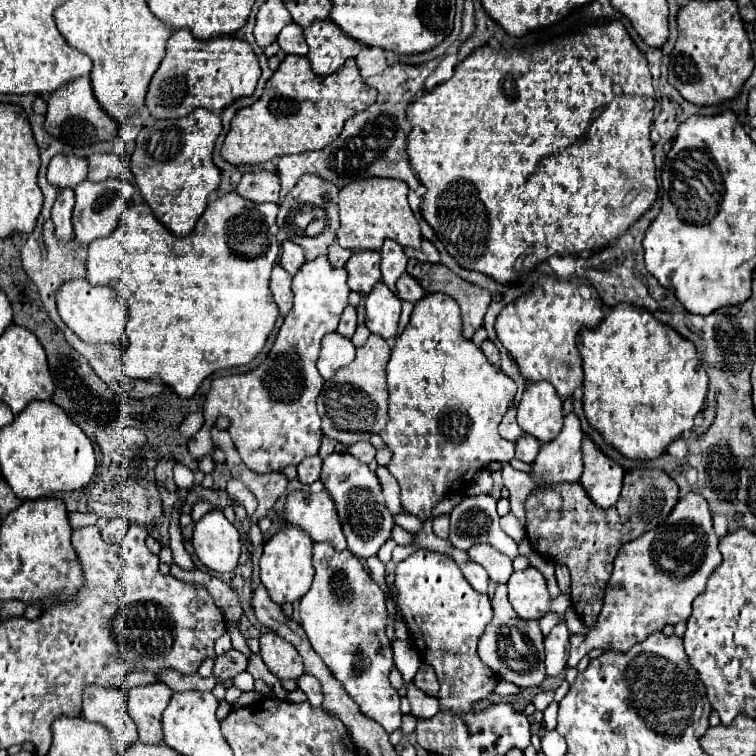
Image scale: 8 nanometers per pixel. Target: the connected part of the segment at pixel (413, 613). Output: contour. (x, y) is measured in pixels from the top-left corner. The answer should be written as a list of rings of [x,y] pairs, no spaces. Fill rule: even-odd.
[[[415,551],[401,563],[397,563],[395,569],[395,587],[397,587],[397,605],[403,613],[403,619],[407,627],[411,627],[411,643],[417,647],[421,653],[423,661],[429,663],[439,679],[439,709],[441,711],[451,711],[453,715],[465,715],[473,711],[473,705],[479,701],[485,701],[499,679],[495,673],[479,659],[477,655],[477,643],[491,621],[491,601],[487,595],[477,593],[467,579],[463,579],[463,573],[459,571],[457,563],[453,559],[447,559],[447,555],[439,555],[433,551]]]

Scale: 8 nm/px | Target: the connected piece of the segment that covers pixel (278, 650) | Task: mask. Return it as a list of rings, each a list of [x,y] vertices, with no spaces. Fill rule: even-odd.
[[[273,631],[261,635],[261,657],[269,671],[279,679],[299,679],[305,669],[297,649]]]

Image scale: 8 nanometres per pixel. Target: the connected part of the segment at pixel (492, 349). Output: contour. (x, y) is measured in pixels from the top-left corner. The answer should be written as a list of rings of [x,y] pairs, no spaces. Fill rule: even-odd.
[[[485,339],[485,341],[483,341],[481,351],[485,353],[485,357],[487,357],[487,361],[489,361],[489,363],[493,363],[495,367],[499,367],[499,351],[497,351],[497,347],[495,347],[489,339]]]

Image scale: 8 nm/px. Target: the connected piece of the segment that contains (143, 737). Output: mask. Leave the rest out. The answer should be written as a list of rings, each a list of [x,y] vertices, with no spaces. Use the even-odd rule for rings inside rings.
[[[153,683],[145,687],[129,689],[129,713],[137,723],[141,743],[161,743],[161,713],[167,707],[173,691],[165,683]]]

